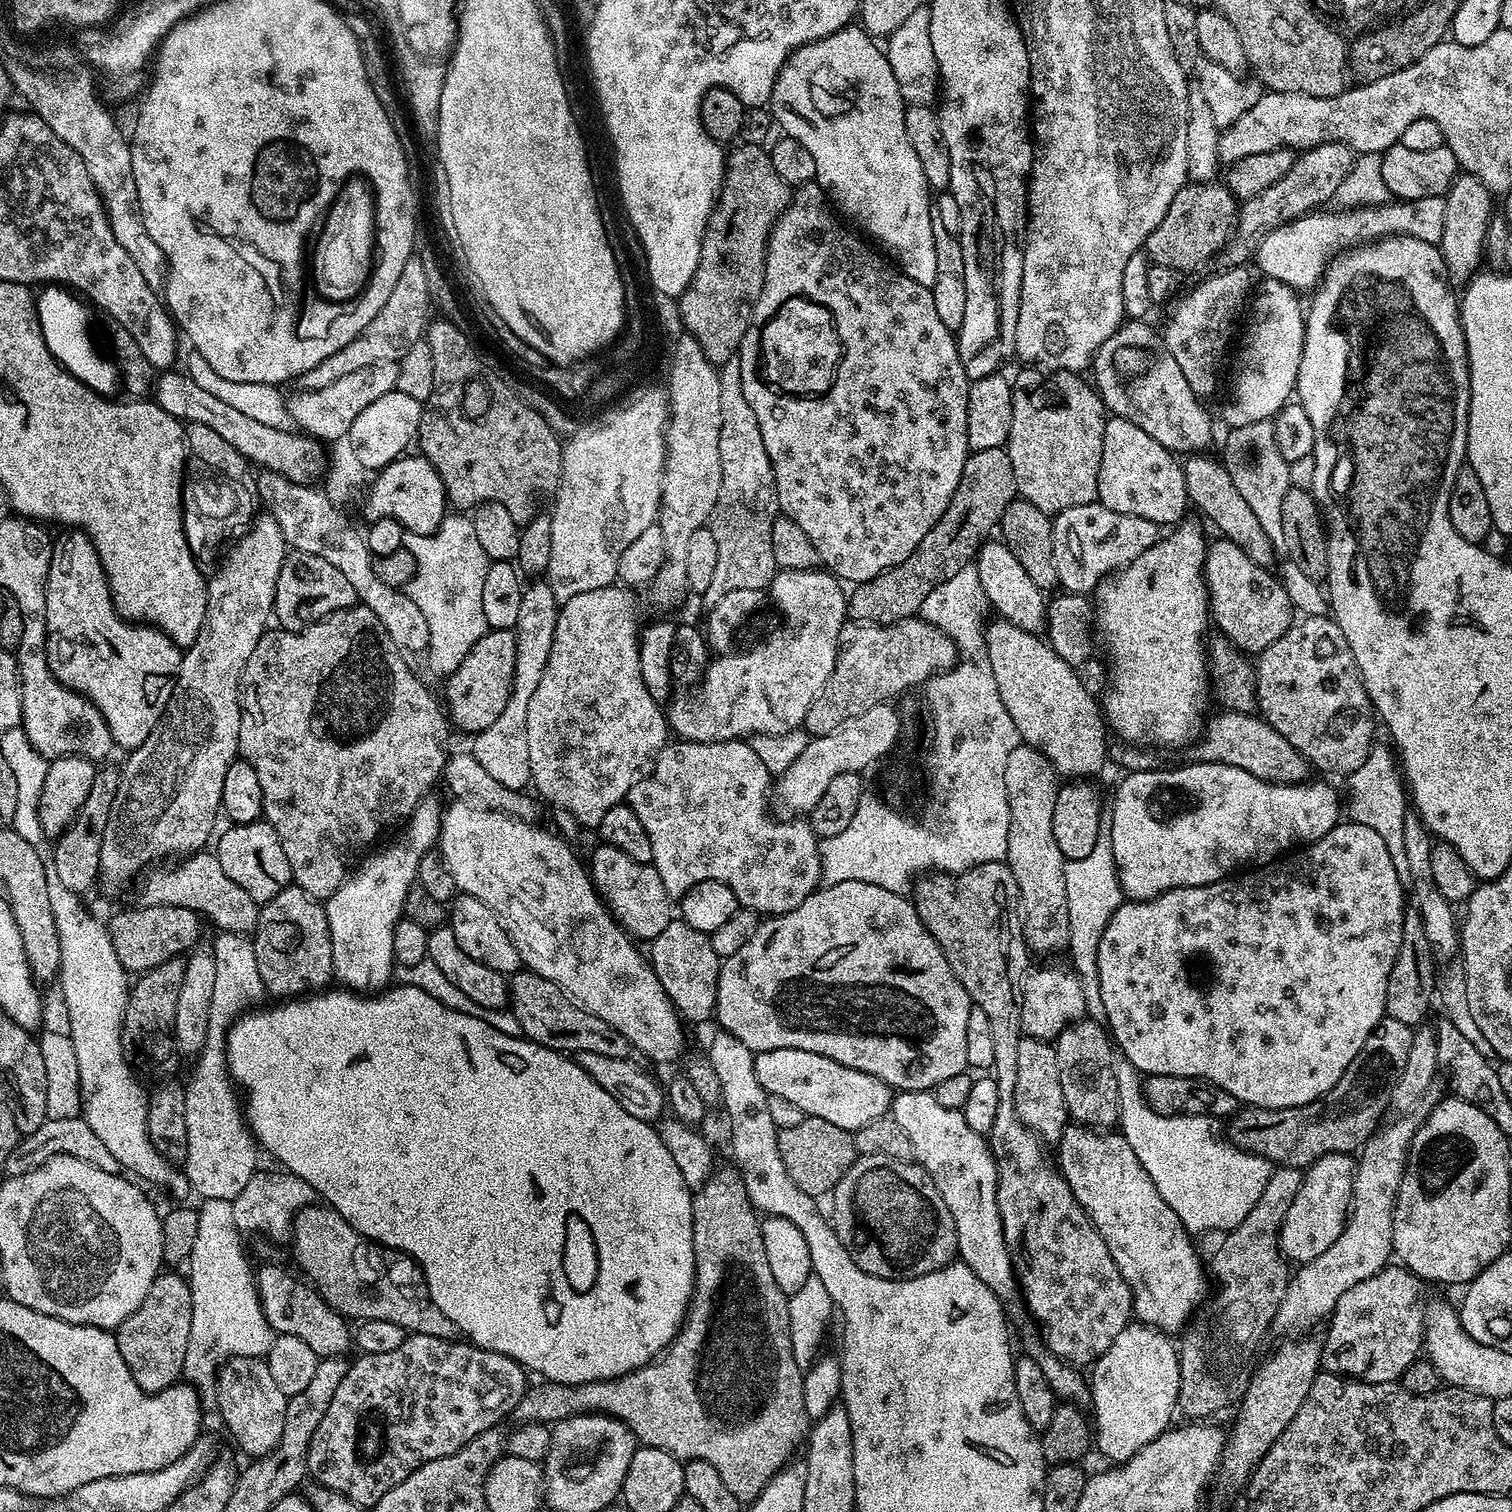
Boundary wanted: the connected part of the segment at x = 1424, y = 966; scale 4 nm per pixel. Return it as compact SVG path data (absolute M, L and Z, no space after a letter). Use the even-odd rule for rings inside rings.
M1415 910L1404 913L1402 922L1402 946L1398 946L1398 958L1394 958L1394 966L1390 970L1390 978L1386 982L1385 1013L1390 1018L1409 1026L1420 1026L1428 1016L1428 1007L1434 1004L1438 992L1438 961L1432 953L1426 930L1422 926L1422 918Z

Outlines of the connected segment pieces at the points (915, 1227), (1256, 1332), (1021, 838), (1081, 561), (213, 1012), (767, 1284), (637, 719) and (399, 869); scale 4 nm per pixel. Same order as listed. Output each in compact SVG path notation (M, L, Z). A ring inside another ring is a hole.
M860 1156L832 1189L831 1200L831 1231L866 1274L887 1280L909 1280L945 1268L957 1259L954 1218L950 1218L950 1210L946 1210L946 1202L942 1202L942 1194L938 1194L938 1186L934 1186L930 1174L915 1162Z
M1273 1167L1262 1198L1254 1202L1254 1210L1250 1210L1216 1248L1212 1264L1210 1260L1214 1291L1188 1321L1178 1340L1180 1389L1176 1403L1182 1412L1184 1408L1188 1415L1185 1417L1211 1417L1208 1416L1211 1412L1219 1408L1231 1409L1244 1396L1254 1371L1260 1339L1270 1332L1282 1294L1286 1294L1290 1268L1280 1254L1278 1237L1286 1210L1290 1210L1290 1202L1294 1202L1294 1194L1298 1194L1303 1181L1301 1169Z
M1019 743L1006 758L1006 798L1010 802L1010 838L1006 863L1020 891L1020 915L1029 953L1068 948L1070 921L1063 877L1066 863L1054 842L1054 798L1058 773L1037 748Z
M1099 502L1070 506L1070 510L1055 513L1052 537L1059 587L1068 594L1095 593L1107 576L1134 562L1138 554L1150 550L1161 536L1161 525L1150 522L1150 518L1138 518L1138 514L1118 514L1118 510L1110 510Z
M220 932L217 937L211 941L218 979L214 981L214 998L210 1002L208 1033L204 1048L195 1061L192 1085L189 1083L184 1089L186 1158L182 1162L182 1171L197 1197L233 1201L258 1169L258 1145L246 1123L238 1089L228 1073L228 1030L237 1016L259 1005L266 993L262 974L258 974L258 958L254 958L251 939L233 932Z
M728 1166L728 1168L717 1167L713 1171L712 1175L709 1176L708 1180L704 1185L698 1189L695 1189L694 1195L692 1197L692 1233L694 1234L694 1258L696 1259L696 1286L692 1290L692 1302L688 1310L688 1315L684 1317L683 1324L680 1325L680 1331L676 1334L676 1339L664 1349L662 1355L653 1360L651 1364L642 1366L637 1372L627 1372L624 1376L619 1376L613 1380L599 1380L598 1382L582 1382L581 1384L563 1384L562 1382L536 1382L540 1384L533 1383L529 1387L528 1391L525 1392L524 1397L518 1402L516 1411L514 1413L515 1419L517 1421L523 1422L525 1424L547 1424L549 1426L554 1426L559 1422L559 1420L565 1420L571 1416L594 1416L597 1414L603 1414L605 1416L612 1416L615 1420L622 1421L623 1424L627 1424L628 1428L636 1436L637 1441L643 1447L646 1448L657 1448L658 1450L666 1450L671 1456L675 1456L677 1460L681 1462L687 1462L690 1460L701 1460L702 1462L710 1462L710 1466L714 1466L714 1470L718 1470L718 1475L722 1477L722 1482L726 1482L726 1487L728 1487L732 1493L734 1493L734 1498L738 1498L742 1502L754 1501L759 1496L759 1492L763 1490L769 1479L772 1476L778 1474L785 1468L785 1465L789 1463L797 1454L796 1447L803 1445L805 1443L806 1437L810 1431L810 1419L807 1416L806 1406L803 1404L803 1380L805 1373L800 1369L797 1362L794 1360L794 1351L791 1349L790 1342L790 1317L789 1311L787 1310L789 1293L784 1292L779 1286L778 1282L774 1278L774 1270L770 1270L770 1258L766 1258L766 1242L764 1241L764 1230L762 1227L762 1220L759 1216L757 1209L753 1208L750 1198L746 1194L746 1186L742 1182L739 1172L736 1171L735 1167Z
M609 586L598 590L586 590L586 594L574 594L574 598L565 600L559 605L554 646L550 646L550 658L546 658L546 670L542 673L542 682L538 682L538 690L534 690L534 698L530 698L530 706L526 710L526 742L530 742L531 787L537 788L553 804L553 809L569 812L577 825L584 827L585 824L592 830L599 829L602 818L610 810L610 806L625 803L633 784L641 779L642 773L653 763L656 753L670 740L665 709L654 698L650 698L646 682L642 682L638 670L642 619L640 620L640 612L636 609L635 594L637 593L631 587Z
M432 794L425 796L424 801L413 810L412 815L403 825L404 833L401 834L397 844L388 844L381 852L373 851L365 855L344 884L338 886L338 890L334 890L329 900L323 901L326 922L330 926L330 946L334 950L332 970L335 979L345 989L357 994L376 994L387 989L393 979L394 926L405 915L404 899L417 883L416 875L422 858L437 847L440 838L442 804L439 804L434 797L435 795Z

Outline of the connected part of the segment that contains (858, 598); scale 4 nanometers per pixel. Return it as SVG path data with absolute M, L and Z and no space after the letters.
M1007 447L972 452L966 466L962 466L958 490L954 490L942 518L930 526L914 554L906 562L898 562L898 566L855 585L847 593L849 617L862 624L893 624L913 619L934 586L954 578L958 570L973 563L981 544L997 531L1006 506L1017 496L1014 466L1010 466Z

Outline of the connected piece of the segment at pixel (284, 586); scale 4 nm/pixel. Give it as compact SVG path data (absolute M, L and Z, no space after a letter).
M293 551L282 562L282 570L276 579L276 606L274 620L285 632L301 632L309 624L357 603L354 586L342 575L338 566L330 566L326 558L314 554Z

